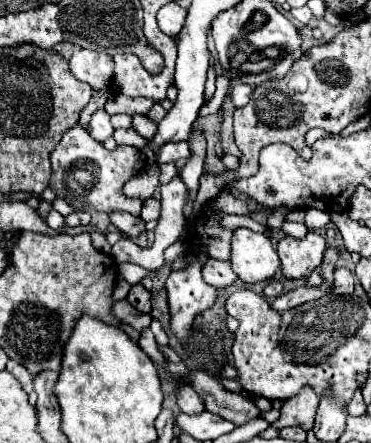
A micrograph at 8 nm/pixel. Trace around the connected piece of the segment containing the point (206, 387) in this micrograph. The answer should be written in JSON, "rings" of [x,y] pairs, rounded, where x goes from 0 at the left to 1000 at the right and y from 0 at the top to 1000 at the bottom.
{"rings":[[[520,831],[520,853],[509,867],[542,885],[542,898],[558,926],[596,935],[601,944],[617,944],[623,953],[633,953],[633,962],[650,962],[677,944],[704,939],[704,926],[682,907],[671,907],[666,898],[650,898],[633,885],[606,880],[590,858],[580,858],[574,849],[558,849],[547,835]]]}

